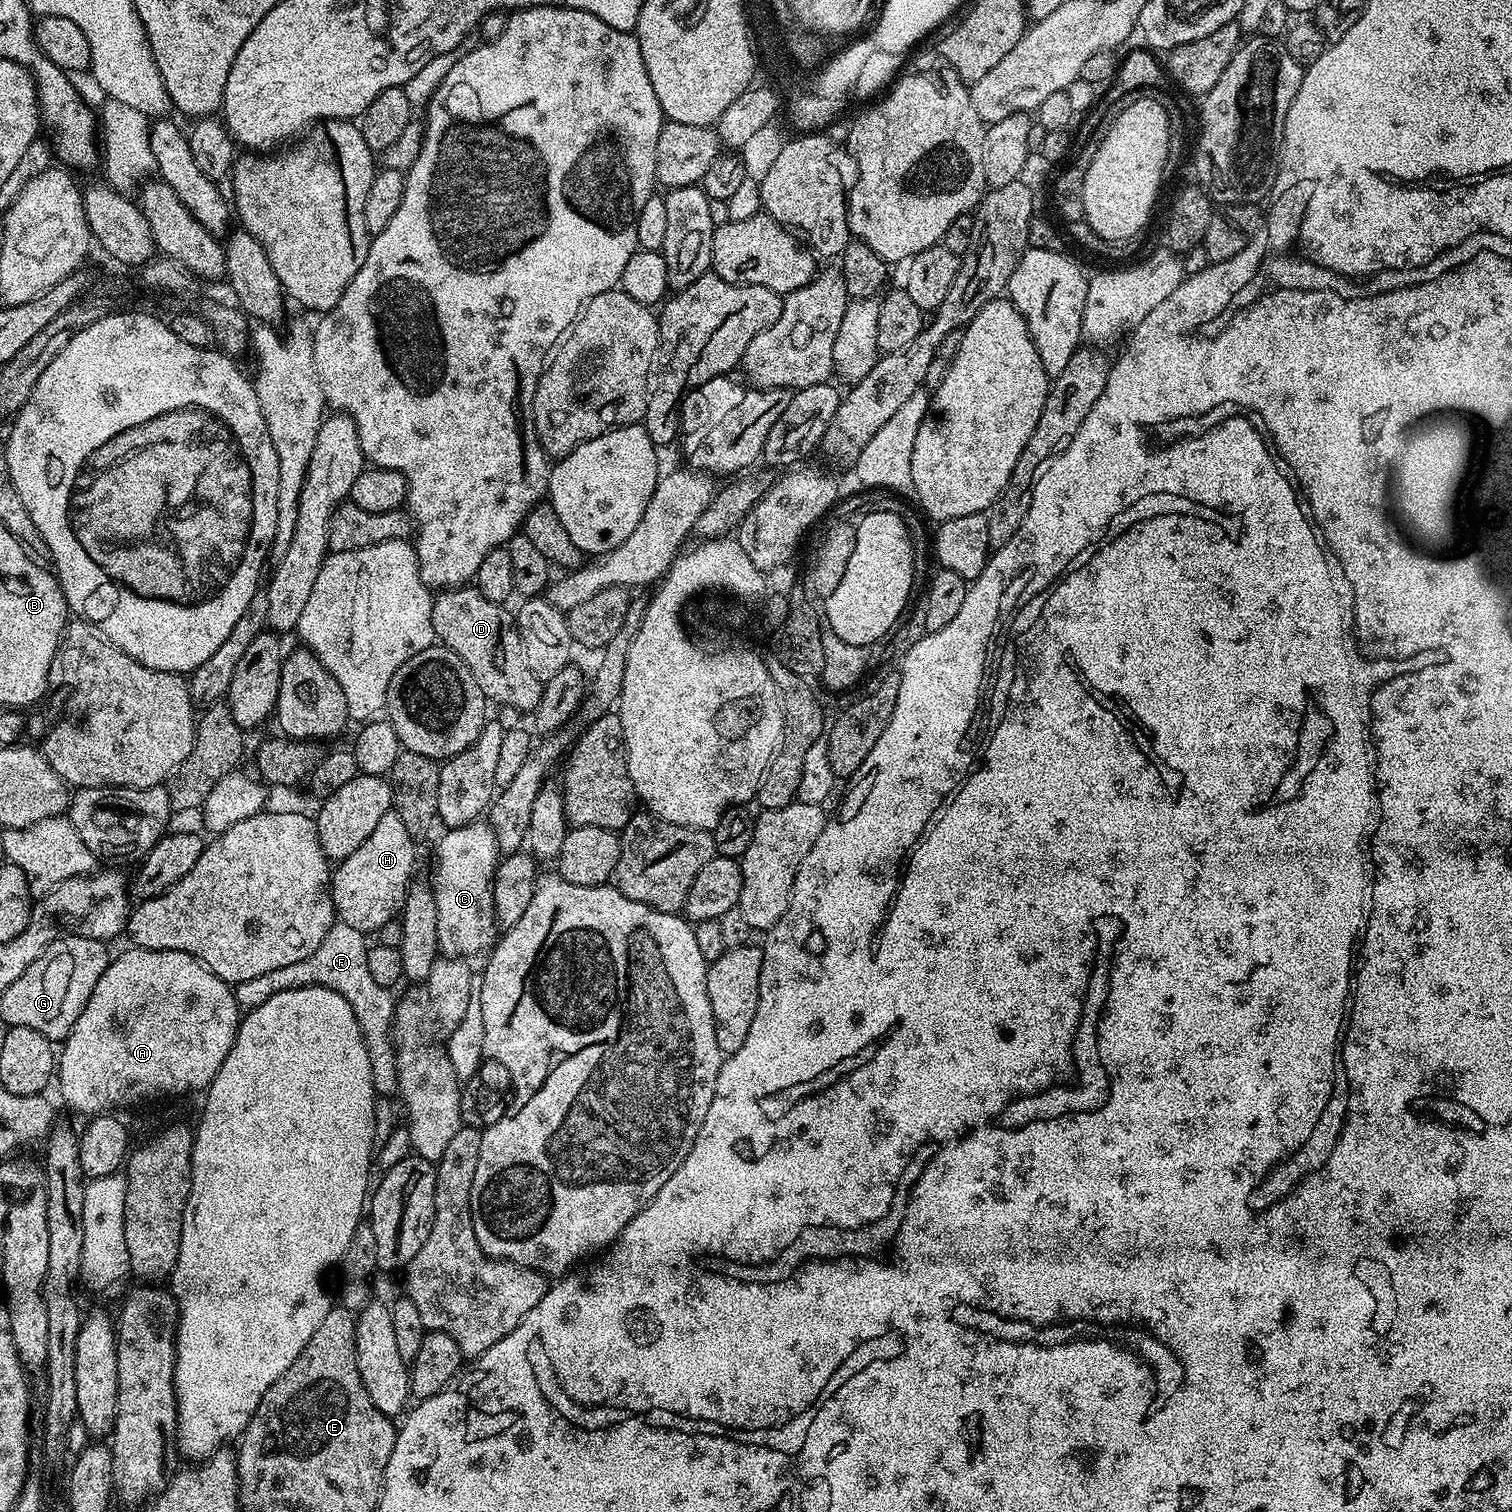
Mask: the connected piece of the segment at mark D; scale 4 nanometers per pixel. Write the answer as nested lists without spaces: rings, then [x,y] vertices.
[[[474,586],[437,591],[432,601],[434,634],[443,647],[462,658],[485,701],[493,700],[493,705],[514,706],[522,714],[531,714],[542,698],[544,686],[530,670],[530,662],[526,662],[516,617],[506,609],[504,604],[482,598]]]

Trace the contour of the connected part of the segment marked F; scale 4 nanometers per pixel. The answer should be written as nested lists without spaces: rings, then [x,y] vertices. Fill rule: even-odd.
[[[334,923],[326,930],[326,938],[318,945],[318,950],[310,954],[310,958],[302,958],[302,962],[294,962],[291,966],[281,966],[279,970],[270,970],[270,974],[258,974],[258,978],[250,978],[246,982],[235,985],[236,1002],[241,1009],[257,1008],[266,1002],[266,998],[274,998],[274,994],[282,994],[282,990],[294,990],[306,986],[322,986],[342,994],[346,1002],[354,1010],[358,1018],[358,1026],[362,1030],[362,1038],[366,1042],[366,1050],[370,1054],[370,1070],[377,1097],[395,1097],[398,1092],[398,1070],[396,1069],[396,1045],[392,1043],[392,1019],[396,1013],[397,997],[393,989],[378,986],[370,975],[366,963],[366,954],[370,944],[365,933],[354,930],[354,926]]]

